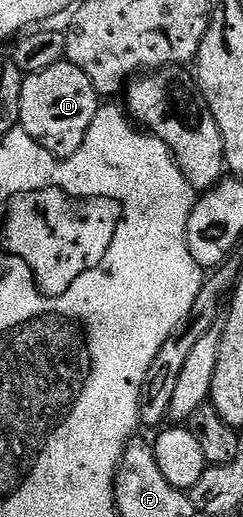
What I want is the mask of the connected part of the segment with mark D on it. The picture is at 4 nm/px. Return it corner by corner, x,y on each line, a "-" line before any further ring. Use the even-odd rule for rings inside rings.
63,59
48,67
48,71
29,74
23,80
18,125
53,157
71,157
80,151
99,104
100,95
92,87
92,79
80,67

